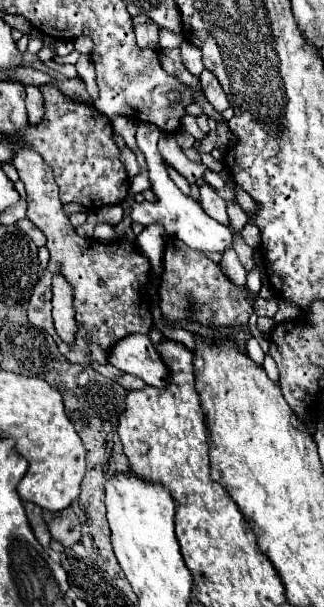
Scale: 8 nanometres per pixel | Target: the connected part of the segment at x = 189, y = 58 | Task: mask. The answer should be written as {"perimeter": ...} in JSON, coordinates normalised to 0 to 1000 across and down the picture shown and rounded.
{"perimeter":[[[583,68],[559,71],[559,94],[565,94],[565,104],[590,124],[614,124],[627,117],[620,84],[602,74],[590,74]]]}

